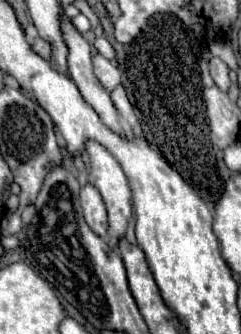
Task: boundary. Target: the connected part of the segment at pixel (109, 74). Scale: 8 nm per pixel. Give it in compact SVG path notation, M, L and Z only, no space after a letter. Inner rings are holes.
M101 54L93 56L93 66L95 66L95 76L101 80L101 84L105 86L107 92L115 90L121 84L119 70L107 58L103 58Z

